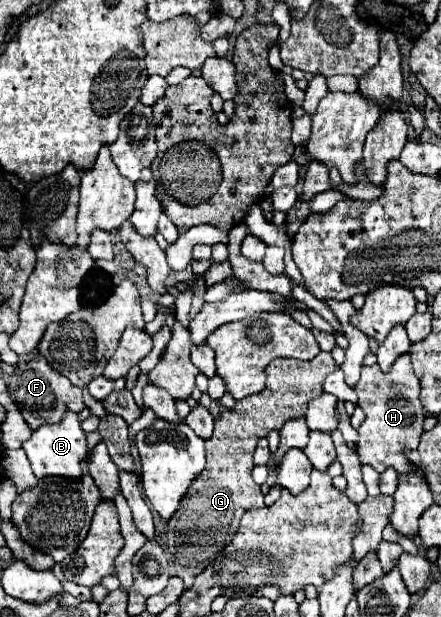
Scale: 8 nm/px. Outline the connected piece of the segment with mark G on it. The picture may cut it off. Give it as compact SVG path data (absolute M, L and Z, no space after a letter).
M321 351L311 361L275 359L267 367L265 391L237 401L233 411L223 407L221 419L215 421L213 437L205 441L207 467L203 475L199 475L197 483L193 483L193 487L189 489L185 501L181 501L181 509L177 511L173 521L167 523L167 549L173 561L175 575L181 577L185 583L185 591L193 587L199 571L203 573L203 569L217 559L221 549L231 543L243 513L263 507L261 487L251 479L253 451L259 437L267 437L275 429L279 431L289 419L305 417L309 401L317 399L323 393L323 379L335 369L337 365L331 353L325 351Z

